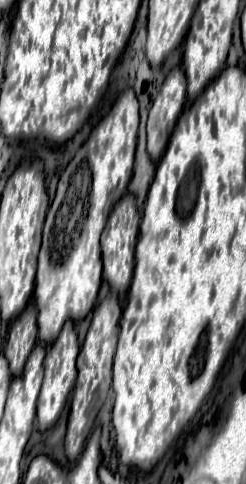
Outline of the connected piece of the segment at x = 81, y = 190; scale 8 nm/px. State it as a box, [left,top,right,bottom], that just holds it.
[35,88,139,344]

